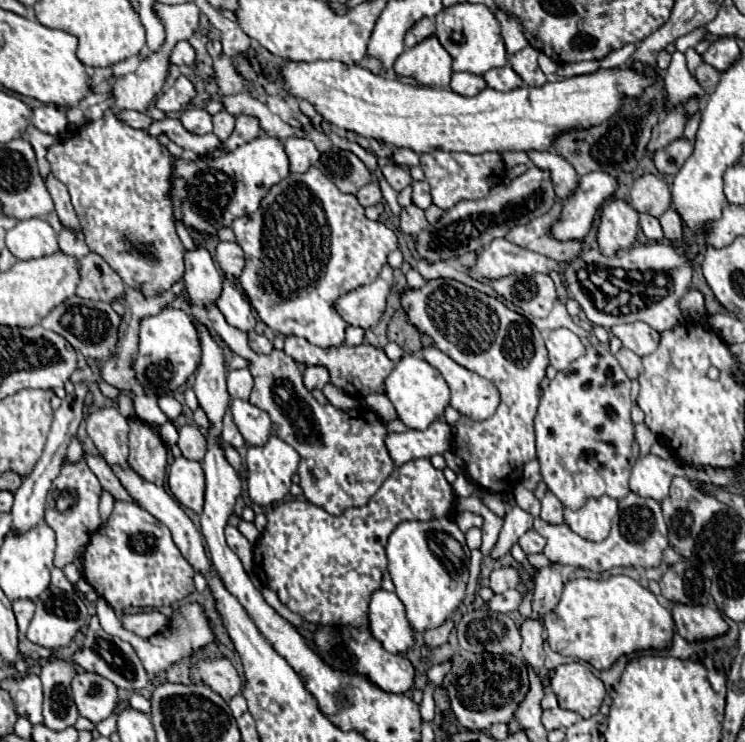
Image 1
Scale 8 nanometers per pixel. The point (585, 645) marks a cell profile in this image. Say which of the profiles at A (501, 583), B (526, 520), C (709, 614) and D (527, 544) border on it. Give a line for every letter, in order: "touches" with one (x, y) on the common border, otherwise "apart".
A: apart
B: apart
C: touches (671, 617)
D: apart

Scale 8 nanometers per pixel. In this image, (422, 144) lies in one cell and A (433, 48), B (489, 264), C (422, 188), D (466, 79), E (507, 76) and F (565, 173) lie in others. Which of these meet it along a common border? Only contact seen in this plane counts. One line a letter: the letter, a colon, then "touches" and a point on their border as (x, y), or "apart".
A: touches (436, 86)
B: apart
C: apart
D: touches (465, 94)
E: touches (504, 90)
F: touches (537, 149)

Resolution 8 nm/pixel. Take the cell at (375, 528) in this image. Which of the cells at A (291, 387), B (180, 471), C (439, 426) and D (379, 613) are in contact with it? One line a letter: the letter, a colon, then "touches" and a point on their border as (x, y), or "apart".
A: touches (352, 507)
B: apart
C: touches (412, 460)
D: touches (368, 604)

